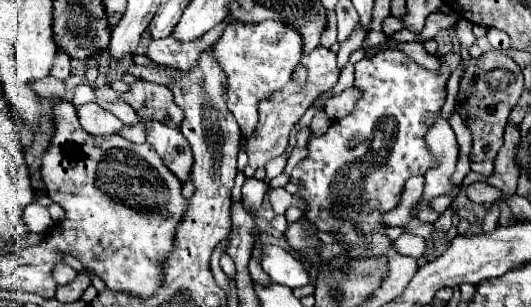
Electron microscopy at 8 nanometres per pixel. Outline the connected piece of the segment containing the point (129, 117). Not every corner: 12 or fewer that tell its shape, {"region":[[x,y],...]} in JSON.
{"region":[[95,103],[115,114],[126,125],[139,122],[127,103]]}

